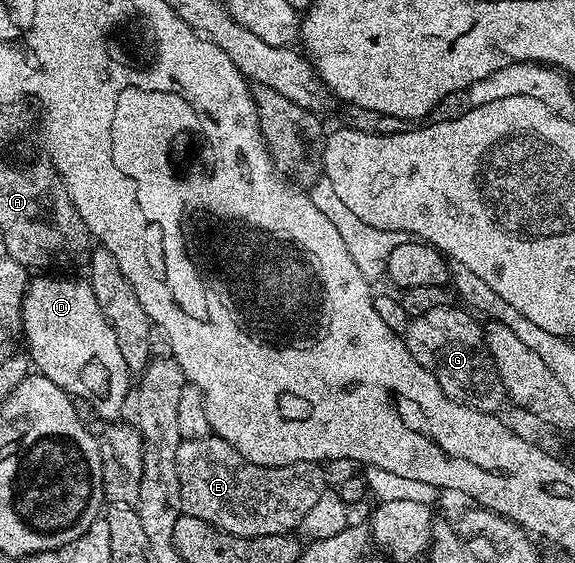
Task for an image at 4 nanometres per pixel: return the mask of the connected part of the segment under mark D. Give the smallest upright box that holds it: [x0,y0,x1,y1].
[21,275,132,419]

